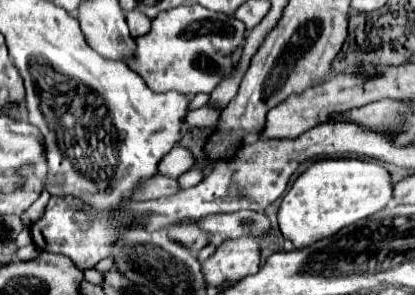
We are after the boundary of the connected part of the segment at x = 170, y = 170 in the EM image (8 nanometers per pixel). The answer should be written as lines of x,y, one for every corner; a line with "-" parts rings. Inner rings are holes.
176,145
170,153
166,153
162,157
162,161
158,163
158,173
166,175
166,177
180,177
182,173
186,173
190,167
194,165
194,157
186,147

